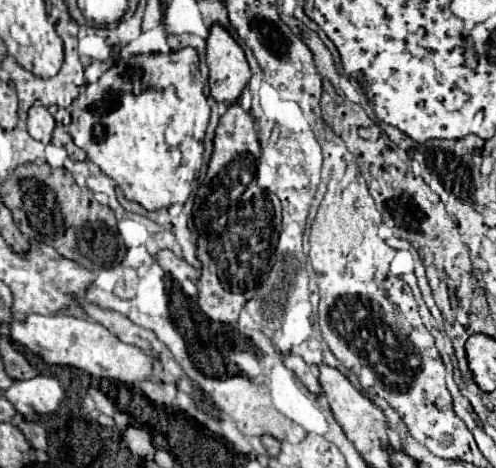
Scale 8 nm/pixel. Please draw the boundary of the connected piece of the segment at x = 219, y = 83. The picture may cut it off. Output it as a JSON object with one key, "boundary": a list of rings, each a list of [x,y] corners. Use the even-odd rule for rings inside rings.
{"boundary":[[[213,24],[209,30],[207,64],[211,96],[225,104],[237,102],[251,78],[251,70],[243,48],[221,24]]]}

